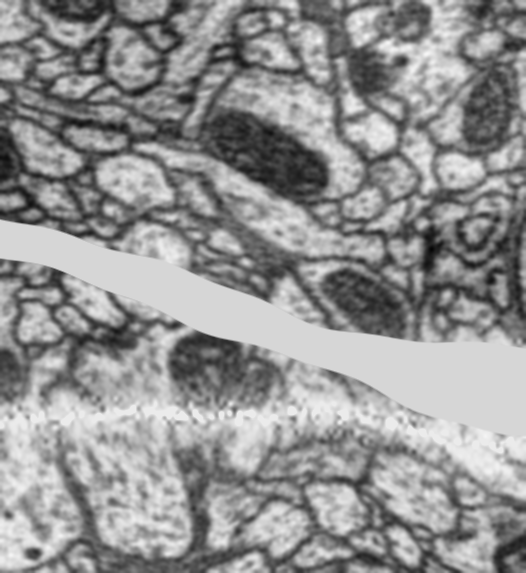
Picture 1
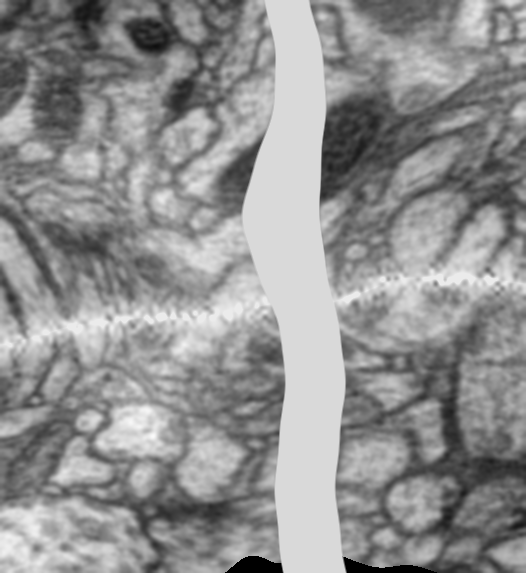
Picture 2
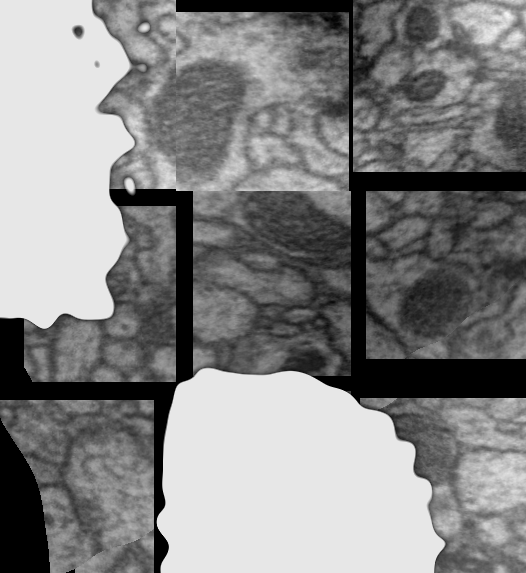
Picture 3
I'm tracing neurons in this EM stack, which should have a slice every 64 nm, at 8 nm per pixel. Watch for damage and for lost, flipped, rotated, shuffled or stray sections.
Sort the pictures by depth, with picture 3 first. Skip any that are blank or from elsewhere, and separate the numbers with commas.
3, 2, 1

